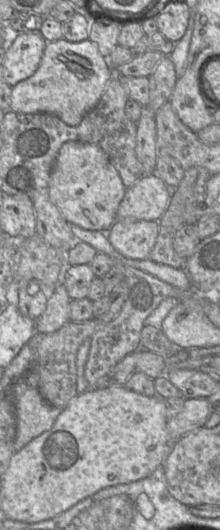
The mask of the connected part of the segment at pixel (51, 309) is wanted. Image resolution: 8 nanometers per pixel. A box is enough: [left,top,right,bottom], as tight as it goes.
[35,284,71,333]

